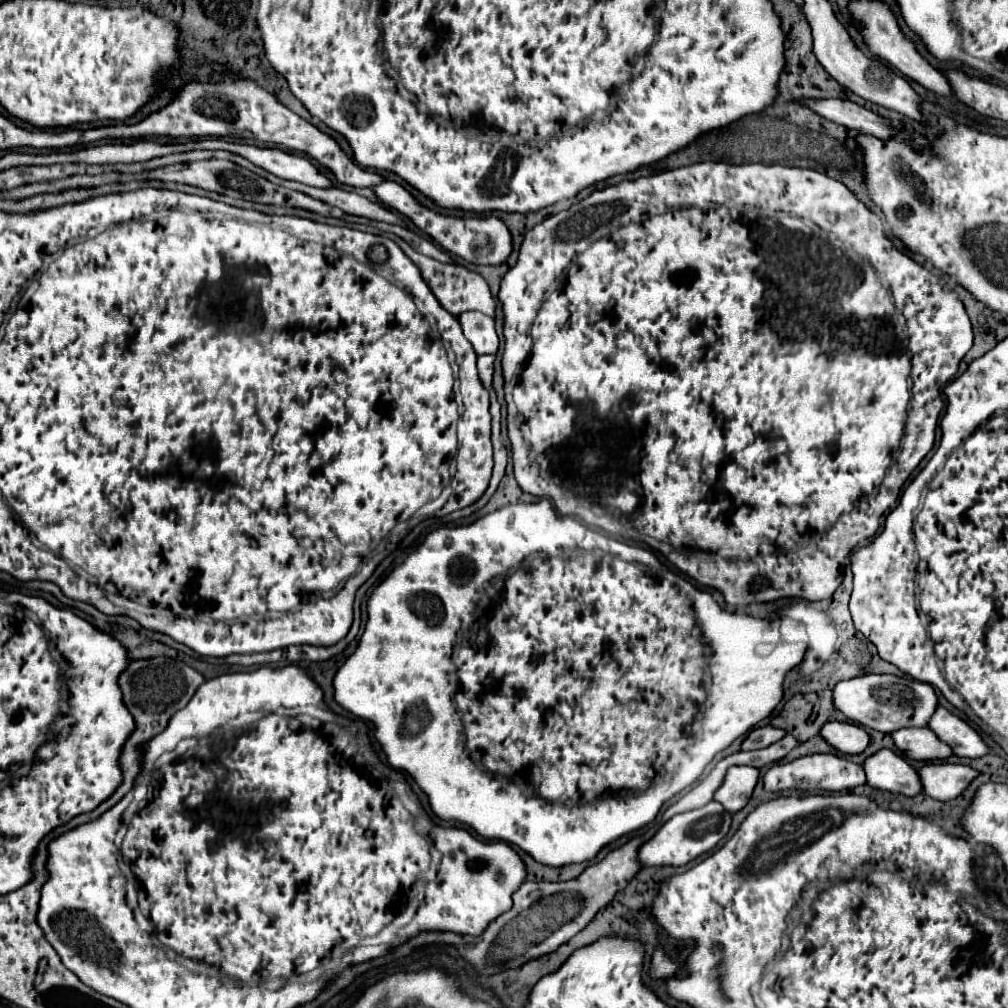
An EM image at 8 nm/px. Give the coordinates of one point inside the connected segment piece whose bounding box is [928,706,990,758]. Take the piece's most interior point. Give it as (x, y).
(964, 740)

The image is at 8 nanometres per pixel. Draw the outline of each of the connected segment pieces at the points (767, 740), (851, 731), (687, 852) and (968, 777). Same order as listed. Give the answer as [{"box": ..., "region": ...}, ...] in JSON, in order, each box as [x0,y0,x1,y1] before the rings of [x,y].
[{"box":[742,726,786,750],"region":[[[774,726],[756,728],[742,742],[742,750],[760,750],[760,748],[766,748],[766,746],[782,740],[784,736],[786,736],[786,730],[782,730],[782,728],[774,728]]]},{"box":[820,722,870,754],"region":[[[826,722],[820,730],[820,736],[844,754],[860,754],[870,744],[868,732],[862,726],[850,722]]]},{"box":[640,800,732,866],"region":[[[712,800],[708,806],[684,812],[668,820],[656,834],[640,848],[642,866],[684,866],[690,860],[698,858],[704,852],[710,852],[730,830],[732,814],[720,806],[720,802]]]},{"box":[920,764,978,800],"region":[[[928,764],[920,770],[924,794],[934,800],[954,800],[978,776],[978,770],[964,764]]]}]

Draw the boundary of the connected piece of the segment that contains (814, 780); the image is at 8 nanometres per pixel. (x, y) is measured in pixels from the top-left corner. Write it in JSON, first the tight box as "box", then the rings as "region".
{"box":[764,754,866,792],"region":[[[810,754],[802,756],[788,764],[776,764],[772,766],[764,776],[764,788],[768,792],[780,792],[780,790],[826,790],[826,792],[840,792],[840,790],[852,790],[856,786],[866,784],[866,772],[862,764],[854,764],[846,758],[840,758],[836,754]]]}

